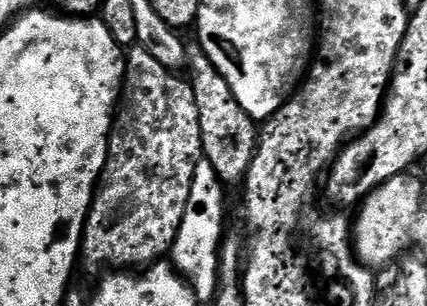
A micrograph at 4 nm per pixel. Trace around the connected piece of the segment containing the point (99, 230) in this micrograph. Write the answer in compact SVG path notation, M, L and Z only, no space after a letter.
M139 45L127 52L122 98L112 120L112 133L108 137L108 160L104 163L104 171L92 197L92 208L88 211L88 220L84 223L82 259L92 267L147 269L153 263L161 262L171 252L178 237L178 229L186 213L186 201L190 201L194 169L204 149L192 84L187 78L180 77Z

